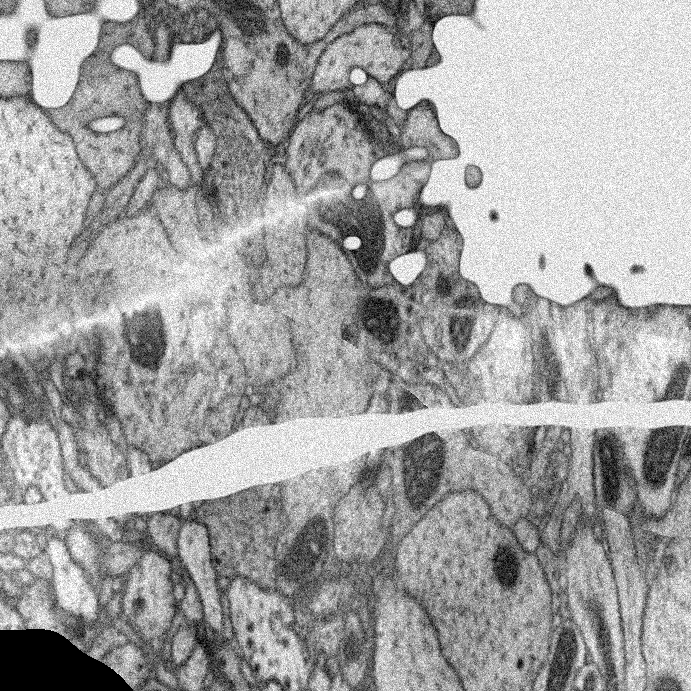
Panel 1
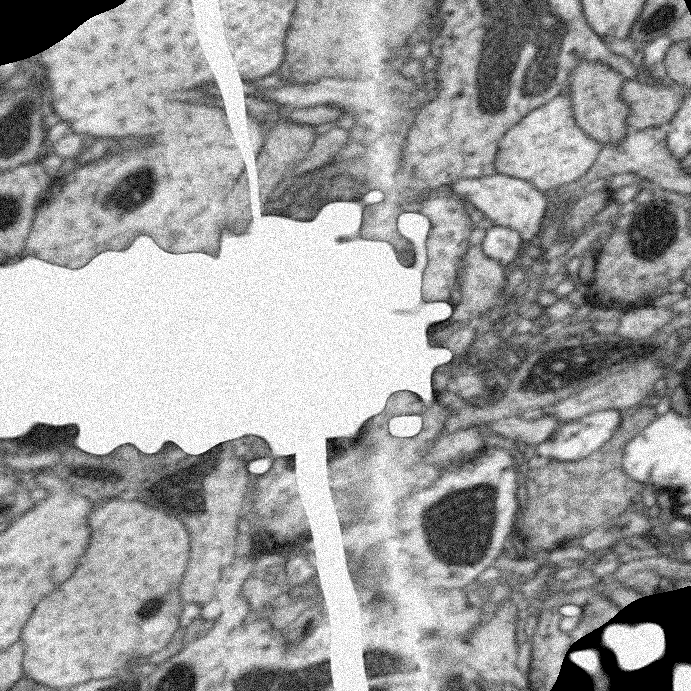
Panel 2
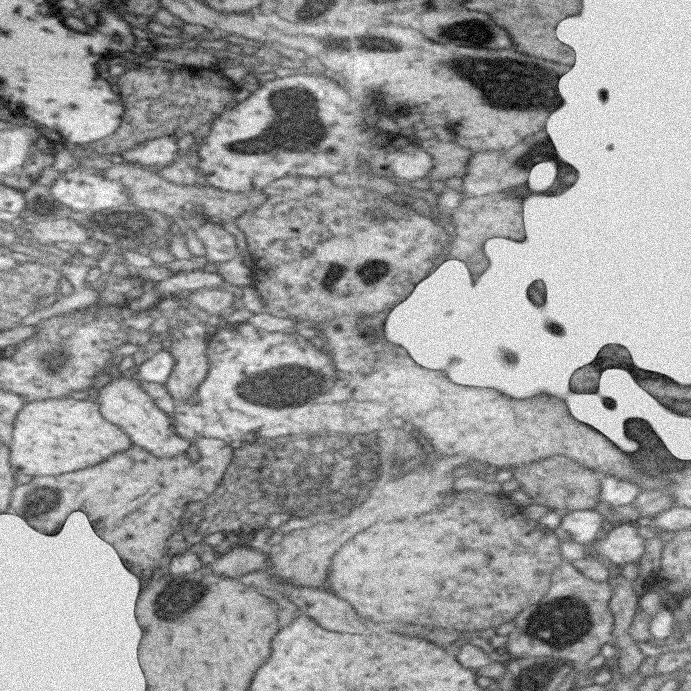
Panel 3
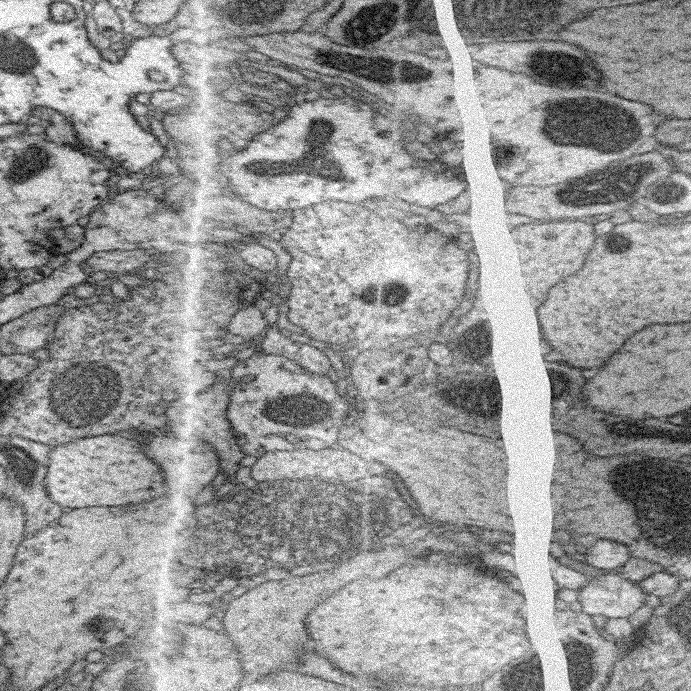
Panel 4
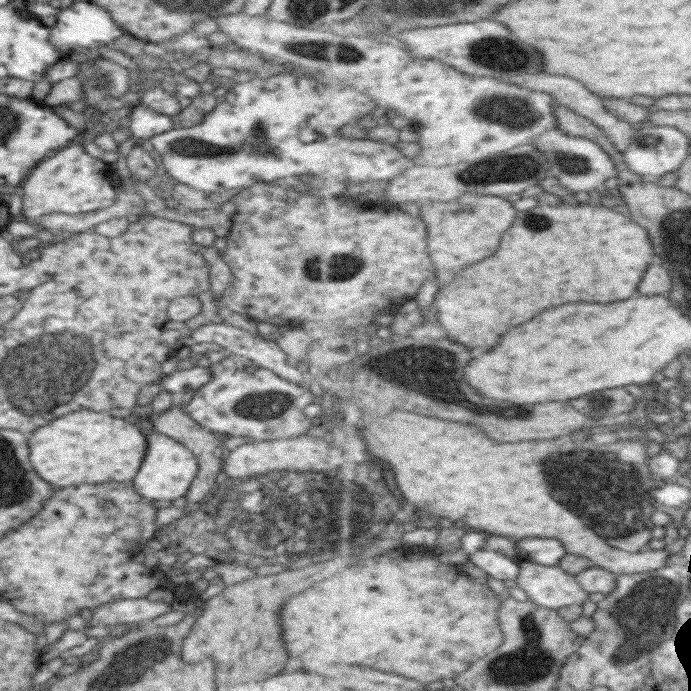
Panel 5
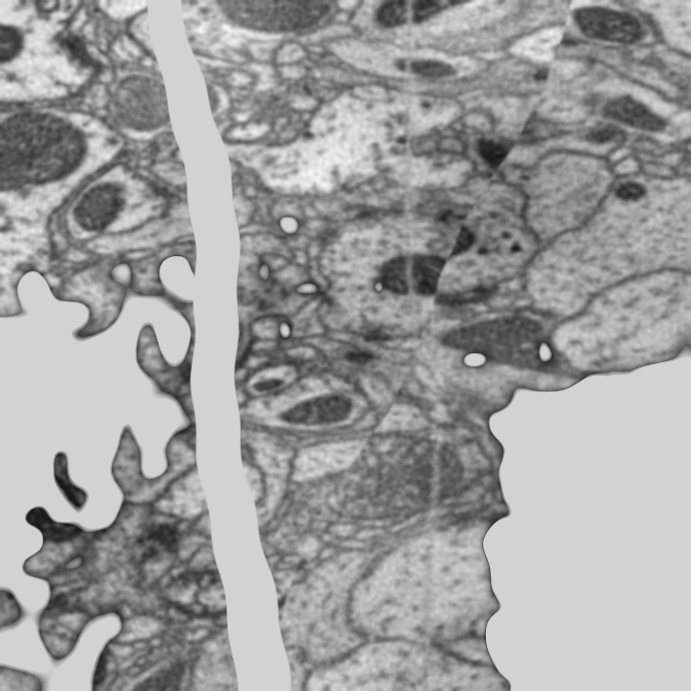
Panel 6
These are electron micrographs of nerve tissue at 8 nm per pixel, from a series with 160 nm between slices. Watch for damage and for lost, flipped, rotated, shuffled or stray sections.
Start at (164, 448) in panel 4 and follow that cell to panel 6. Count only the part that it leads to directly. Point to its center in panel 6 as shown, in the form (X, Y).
(197, 493)

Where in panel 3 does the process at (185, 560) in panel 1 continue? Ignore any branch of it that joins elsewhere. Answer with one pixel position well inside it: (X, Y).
(584, 527)

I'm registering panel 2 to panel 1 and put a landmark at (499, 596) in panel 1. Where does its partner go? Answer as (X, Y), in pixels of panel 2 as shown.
(119, 615)

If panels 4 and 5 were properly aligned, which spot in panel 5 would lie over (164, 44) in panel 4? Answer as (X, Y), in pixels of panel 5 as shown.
(104, 5)

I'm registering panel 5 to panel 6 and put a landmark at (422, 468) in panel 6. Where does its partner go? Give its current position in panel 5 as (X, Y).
(332, 507)

